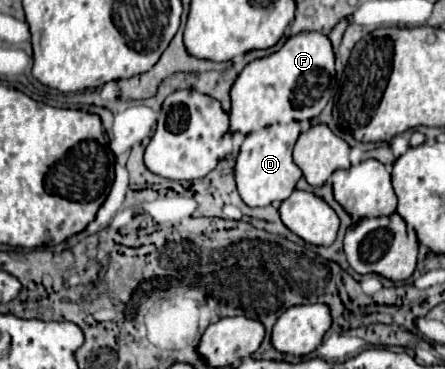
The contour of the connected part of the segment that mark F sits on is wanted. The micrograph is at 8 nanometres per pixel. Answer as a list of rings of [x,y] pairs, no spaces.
[[[300,32],[290,36],[278,52],[252,60],[236,78],[230,90],[230,130],[248,134],[276,122],[302,122],[318,116],[330,98],[334,76],[334,50],[326,34]]]

